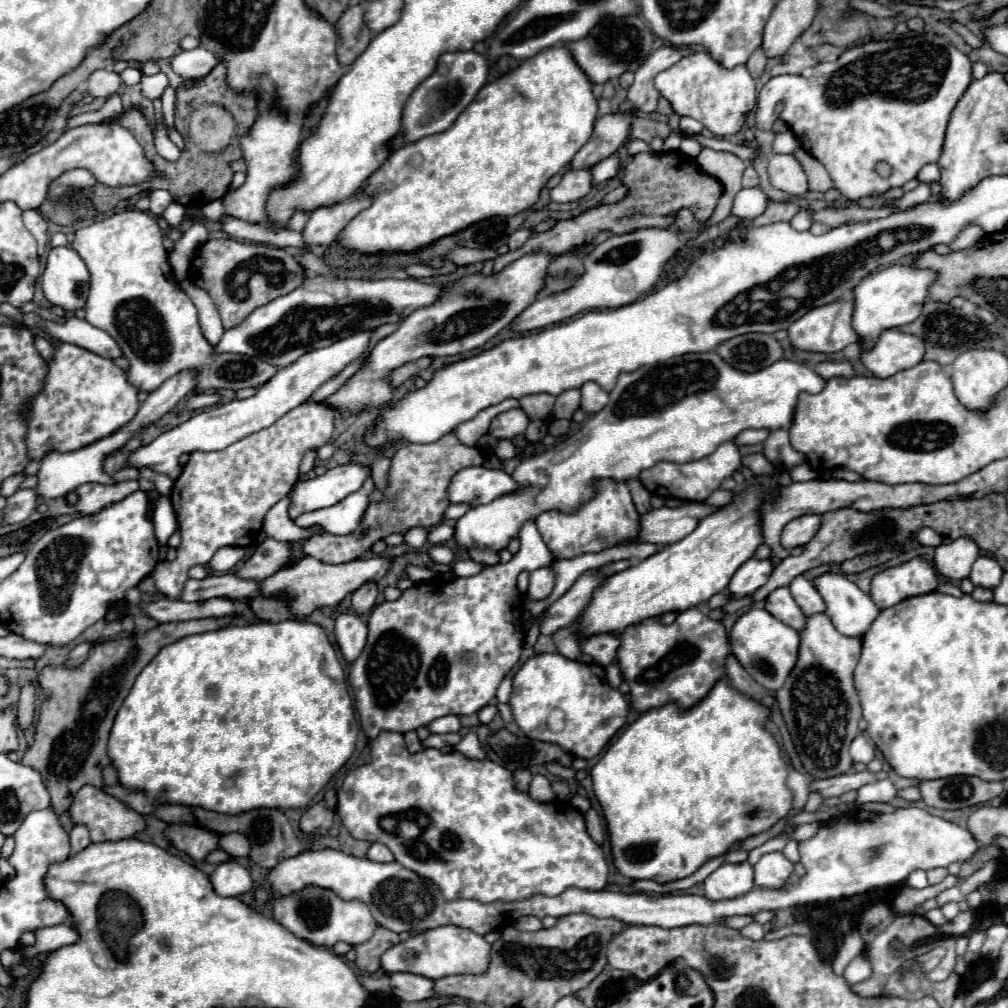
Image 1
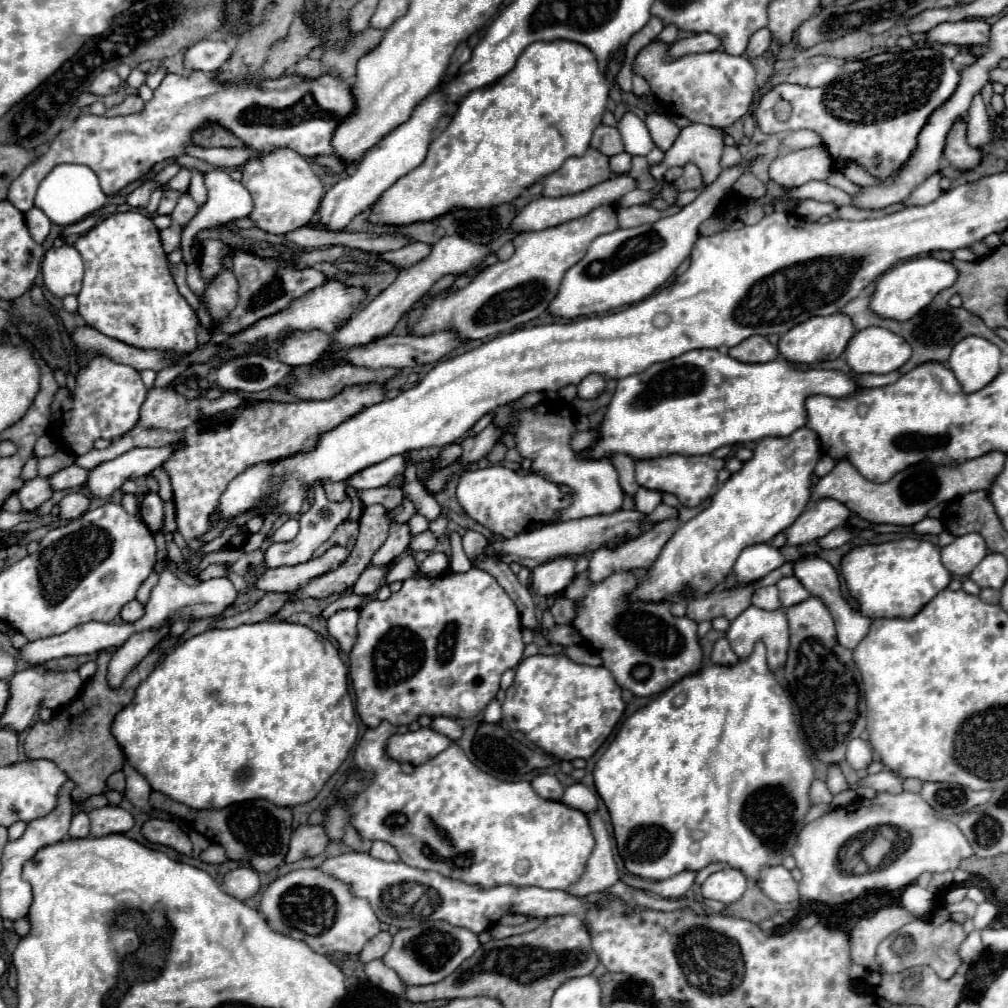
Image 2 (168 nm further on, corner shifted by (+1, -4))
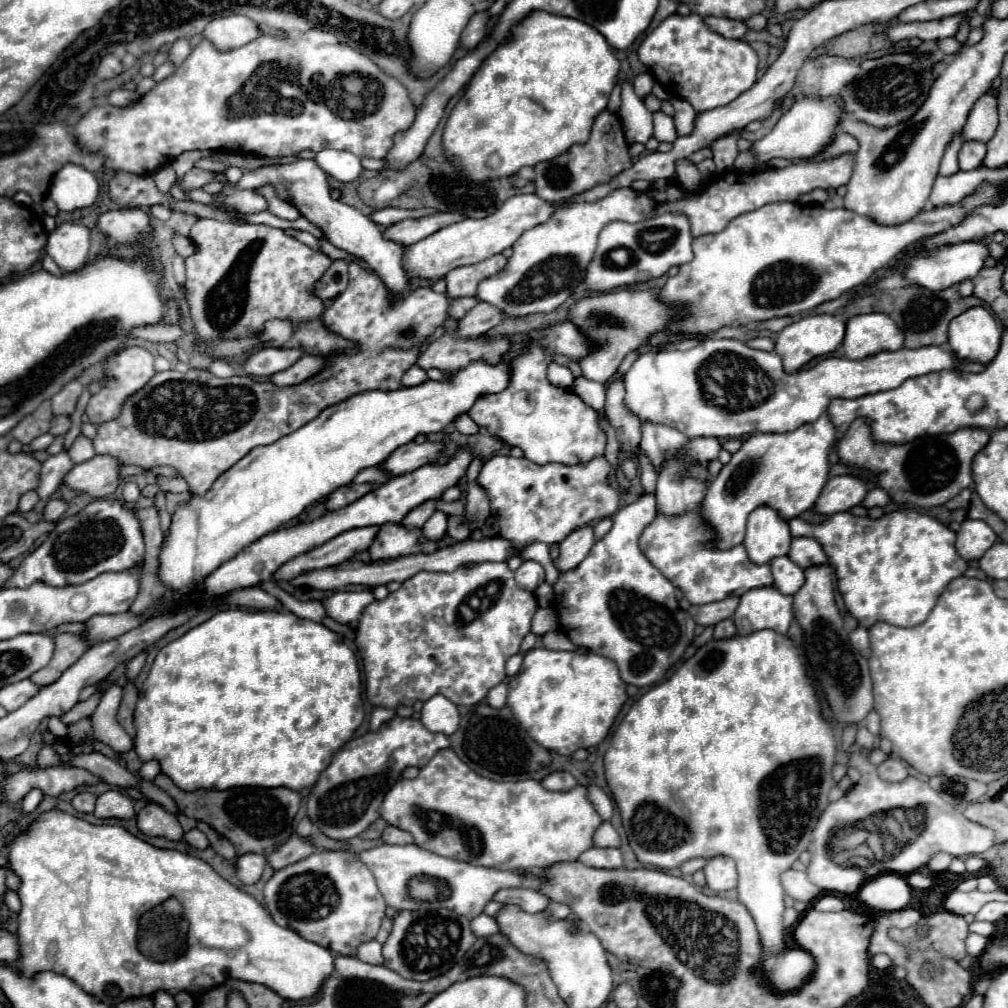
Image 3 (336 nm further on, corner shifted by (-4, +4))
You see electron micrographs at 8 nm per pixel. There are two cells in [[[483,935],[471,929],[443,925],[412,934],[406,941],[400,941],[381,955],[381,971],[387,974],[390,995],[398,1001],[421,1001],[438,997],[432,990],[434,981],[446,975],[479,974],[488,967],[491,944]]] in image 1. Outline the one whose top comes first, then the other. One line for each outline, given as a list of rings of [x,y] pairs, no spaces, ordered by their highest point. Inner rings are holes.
[[[443,925],[412,934],[406,941],[400,941],[381,955],[381,971],[383,973],[407,972],[421,975],[433,981],[446,975],[479,974],[488,967],[488,956],[491,944],[483,935],[471,929]]]
[[[393,972],[387,974],[390,983],[390,995],[398,1001],[421,1001],[430,997],[438,997],[432,990],[434,981],[421,975],[407,972]]]

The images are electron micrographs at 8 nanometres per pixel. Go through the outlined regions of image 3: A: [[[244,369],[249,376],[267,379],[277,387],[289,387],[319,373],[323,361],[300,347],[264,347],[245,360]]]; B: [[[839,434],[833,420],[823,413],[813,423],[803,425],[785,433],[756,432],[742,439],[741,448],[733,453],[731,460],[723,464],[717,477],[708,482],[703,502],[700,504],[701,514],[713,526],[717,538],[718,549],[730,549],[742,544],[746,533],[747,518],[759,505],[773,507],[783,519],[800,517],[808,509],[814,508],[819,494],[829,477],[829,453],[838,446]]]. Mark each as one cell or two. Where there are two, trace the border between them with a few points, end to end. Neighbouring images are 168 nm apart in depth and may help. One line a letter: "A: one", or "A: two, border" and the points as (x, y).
A: two, border (304, 353), (285, 369), (274, 372), (266, 378)
B: one

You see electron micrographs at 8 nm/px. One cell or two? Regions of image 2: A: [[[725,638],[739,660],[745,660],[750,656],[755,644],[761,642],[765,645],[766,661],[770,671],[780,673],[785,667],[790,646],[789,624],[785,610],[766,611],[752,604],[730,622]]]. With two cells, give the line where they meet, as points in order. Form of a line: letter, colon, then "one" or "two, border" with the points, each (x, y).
A: one

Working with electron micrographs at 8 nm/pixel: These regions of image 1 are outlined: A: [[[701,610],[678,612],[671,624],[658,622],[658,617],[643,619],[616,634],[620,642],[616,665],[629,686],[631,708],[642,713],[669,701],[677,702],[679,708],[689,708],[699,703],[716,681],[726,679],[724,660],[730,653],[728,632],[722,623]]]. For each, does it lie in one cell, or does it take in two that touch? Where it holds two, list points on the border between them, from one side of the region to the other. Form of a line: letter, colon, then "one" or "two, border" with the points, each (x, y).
A: one

